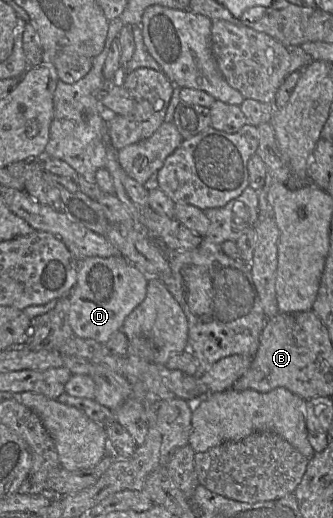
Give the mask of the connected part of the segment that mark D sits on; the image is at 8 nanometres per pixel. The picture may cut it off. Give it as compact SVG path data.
M117 255L112 257L90 257L84 259L83 261L78 262L78 272L77 272L77 282L74 288L71 291L69 296L69 311L68 311L68 320L69 324L74 332L74 335L81 338L88 338L95 340L101 344L106 344L111 335L116 331L121 330L123 323L127 316L140 304L144 301L147 294L147 287L150 277L132 265L124 256Z

